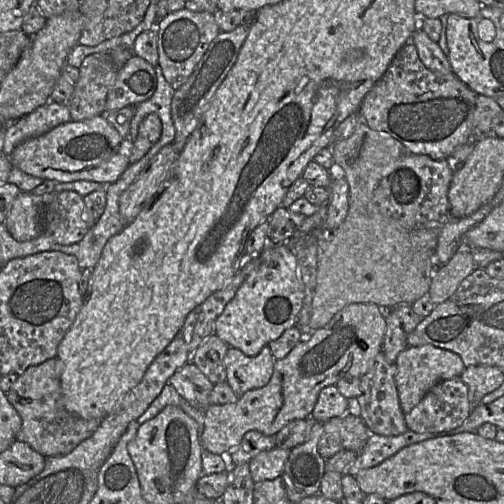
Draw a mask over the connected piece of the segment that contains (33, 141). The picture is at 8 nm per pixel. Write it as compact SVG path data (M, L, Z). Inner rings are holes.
M101 115L70 121L19 144L9 156L13 167L43 180L57 183L78 180L104 184L115 182L130 165L133 142L122 138Z

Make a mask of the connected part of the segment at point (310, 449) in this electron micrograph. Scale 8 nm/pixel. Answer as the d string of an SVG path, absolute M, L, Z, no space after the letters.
M314 421L308 439L290 449L280 475L287 498L298 503L319 492L326 460L318 452L323 423Z

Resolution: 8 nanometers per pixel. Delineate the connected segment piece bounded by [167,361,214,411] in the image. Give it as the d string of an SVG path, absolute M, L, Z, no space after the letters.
M191 361L177 369L167 383L191 406L205 411L210 405L210 394L214 384Z

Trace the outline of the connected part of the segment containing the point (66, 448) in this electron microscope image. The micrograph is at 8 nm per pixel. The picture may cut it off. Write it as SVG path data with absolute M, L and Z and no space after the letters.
M56 357L48 359L41 364L28 367L18 375L16 382L6 393L7 399L22 419L16 439L27 443L45 457L69 454L96 431L102 420L82 419L66 410L61 389L61 372L62 363Z

